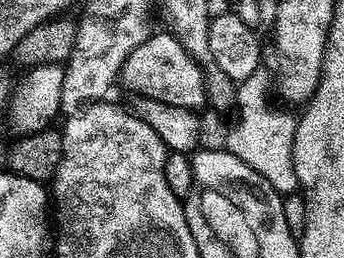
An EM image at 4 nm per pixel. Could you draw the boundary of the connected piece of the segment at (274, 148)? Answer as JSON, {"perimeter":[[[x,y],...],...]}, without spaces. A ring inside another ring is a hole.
{"perimeter":[[[244,102],[239,106],[241,119],[229,134],[228,149],[252,170],[259,172],[259,176],[263,176],[263,180],[267,180],[267,184],[271,184],[271,188],[275,188],[278,194],[284,196],[294,193],[298,189],[293,163],[293,137],[297,118],[294,115],[280,114],[265,102]]]}

